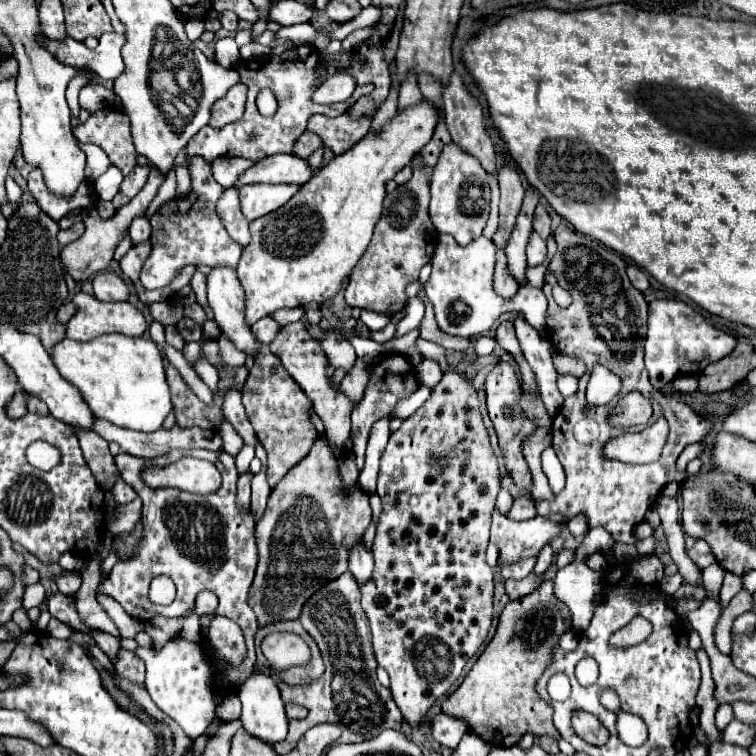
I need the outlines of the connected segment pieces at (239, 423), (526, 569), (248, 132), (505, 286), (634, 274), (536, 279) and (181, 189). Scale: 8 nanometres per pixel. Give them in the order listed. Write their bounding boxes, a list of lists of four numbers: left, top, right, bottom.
[[222,386,258,446],[502,558,536,580],[186,50,328,162],[494,250,518,298],[628,266,650,292],[526,264,548,288],[176,162,190,196]]

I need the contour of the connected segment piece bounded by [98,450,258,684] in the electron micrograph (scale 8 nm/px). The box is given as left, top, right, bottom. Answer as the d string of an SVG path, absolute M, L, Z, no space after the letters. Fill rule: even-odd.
M172 450L170 454L164 454L162 458L152 458L152 460L134 458L122 452L114 458L114 462L120 470L120 478L128 482L142 498L144 534L142 534L142 544L136 550L134 558L130 558L128 562L118 562L100 584L98 592L104 592L114 600L118 600L122 608L132 618L138 618L138 620L148 620L156 614L162 614L168 618L182 616L192 610L194 598L202 590L214 592L220 598L220 608L216 612L234 620L242 628L246 638L246 648L248 648L246 660L238 666L238 670L228 670L230 682L242 684L254 672L254 662L256 662L254 634L258 630L258 620L254 610L250 610L248 592L254 580L258 554L256 554L256 542L254 542L252 516L240 514L234 502L236 478L238 478L236 466L232 462L222 464L220 452L210 452L210 450ZM182 456L206 458L216 464L216 468L222 474L222 488L216 492L216 496L192 496L192 494L180 492L178 488L152 490L142 482L140 470L144 470L146 466L166 466L170 462L176 462ZM162 574L172 578L176 584L176 598L170 606L152 604L148 598L148 586L152 578Z

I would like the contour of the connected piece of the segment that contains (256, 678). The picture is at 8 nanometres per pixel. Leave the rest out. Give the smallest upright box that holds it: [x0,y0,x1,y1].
[238,672,288,744]

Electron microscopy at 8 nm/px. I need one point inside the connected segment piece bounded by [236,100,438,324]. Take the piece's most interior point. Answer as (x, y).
(303, 252)

